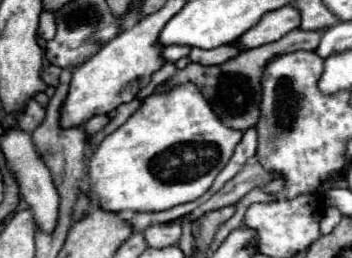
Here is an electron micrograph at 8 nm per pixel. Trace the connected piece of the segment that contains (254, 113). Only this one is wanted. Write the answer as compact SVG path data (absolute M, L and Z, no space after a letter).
M294 29L286 33L282 39L262 45L258 49L248 49L246 53L238 53L236 57L220 63L220 65L200 65L200 63L188 63L182 71L176 71L174 77L170 77L166 83L194 83L210 103L212 111L220 117L220 121L230 127L244 131L246 127L254 127L260 117L260 101L262 101L262 87L260 77L264 67L278 55L294 53L294 51L314 51L314 45L318 45L318 37L322 37L322 31L318 33L302 33L302 29Z

